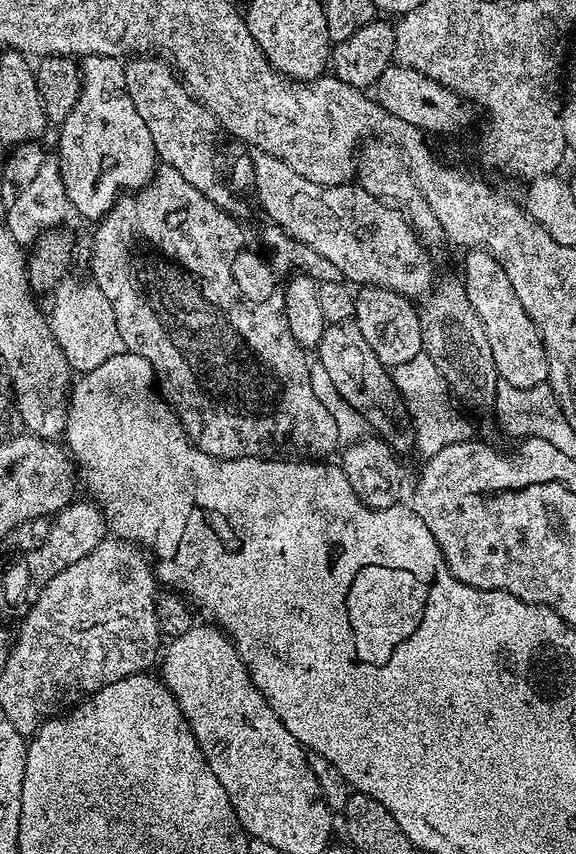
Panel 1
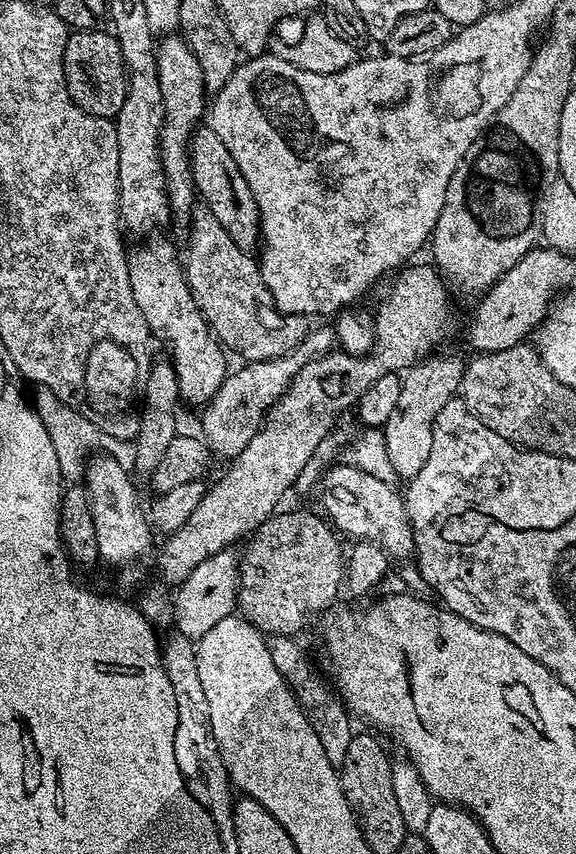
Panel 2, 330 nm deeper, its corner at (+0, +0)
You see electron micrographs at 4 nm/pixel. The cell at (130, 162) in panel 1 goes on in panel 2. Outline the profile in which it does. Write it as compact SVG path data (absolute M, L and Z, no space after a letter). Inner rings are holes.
M152 240L149 244L140 244L136 249L131 249L128 252L128 273L134 302L138 302L142 318L146 318L149 333L168 344L172 351L170 359L178 378L181 401L185 405L206 405L230 372L229 357L196 306L188 278L184 275L181 257L176 257L175 246L164 240Z

